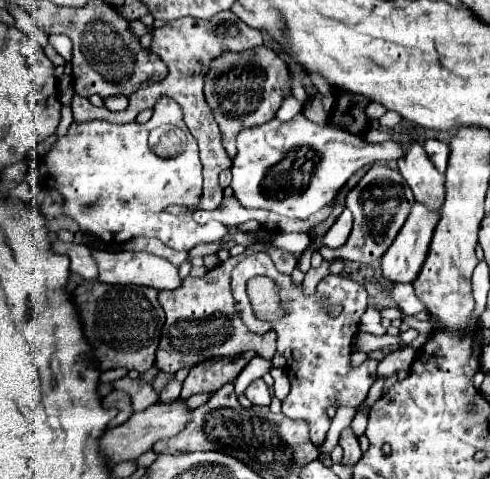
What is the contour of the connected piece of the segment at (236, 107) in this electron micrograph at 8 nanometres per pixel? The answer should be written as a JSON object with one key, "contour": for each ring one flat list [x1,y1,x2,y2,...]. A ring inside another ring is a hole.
{"contour":[[267,45,253,47,251,51,225,51,219,59,211,61,211,71,205,79,205,99,219,123,223,147,227,155,235,157,235,137,241,129,263,125,271,121,279,109,279,55]]}

